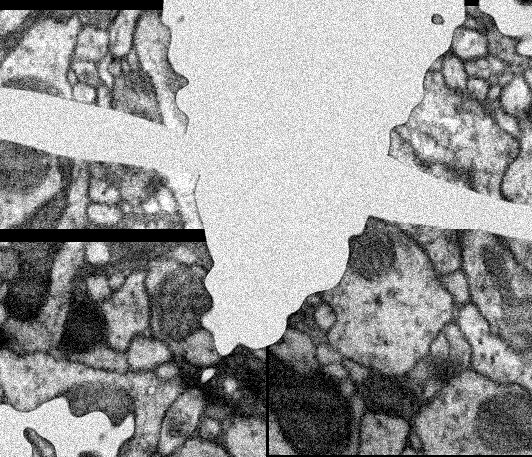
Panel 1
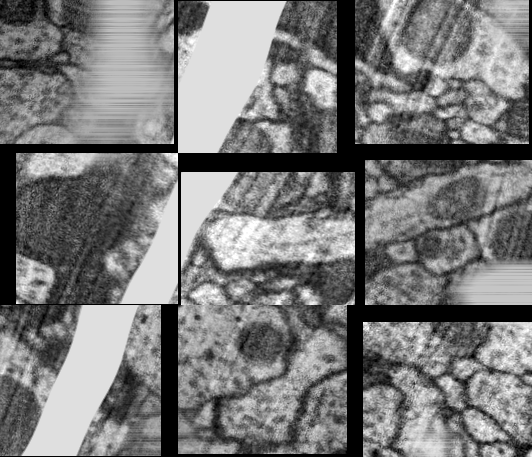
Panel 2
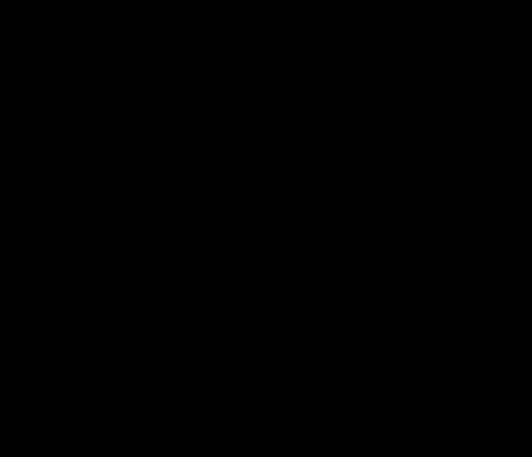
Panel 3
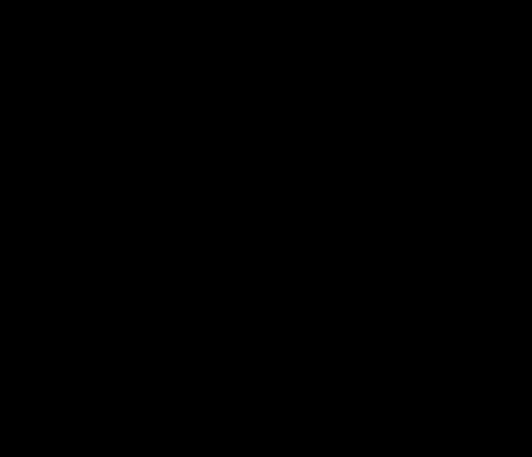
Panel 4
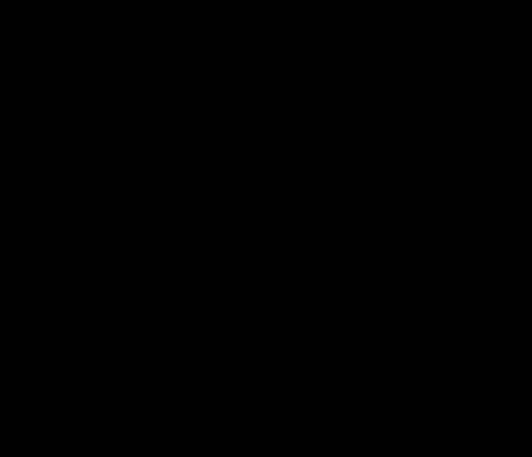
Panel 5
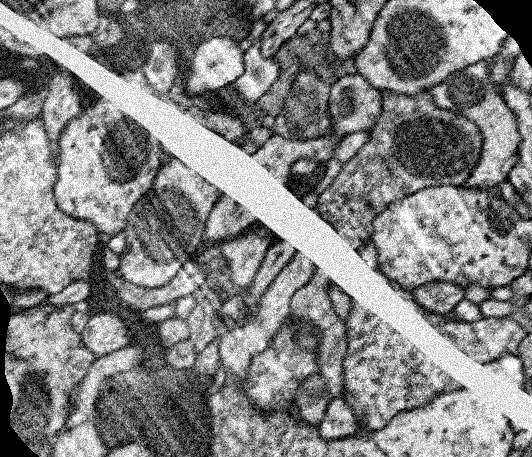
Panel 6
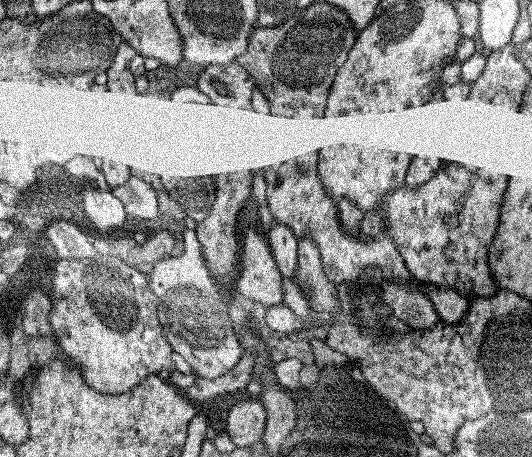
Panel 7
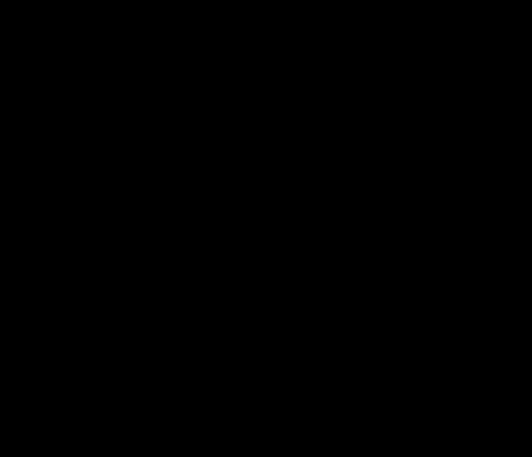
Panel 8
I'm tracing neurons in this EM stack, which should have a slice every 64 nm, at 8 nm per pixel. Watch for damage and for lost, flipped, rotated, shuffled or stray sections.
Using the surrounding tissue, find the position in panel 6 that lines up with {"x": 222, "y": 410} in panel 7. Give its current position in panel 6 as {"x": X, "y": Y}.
{"x": 104, "y": 304}

